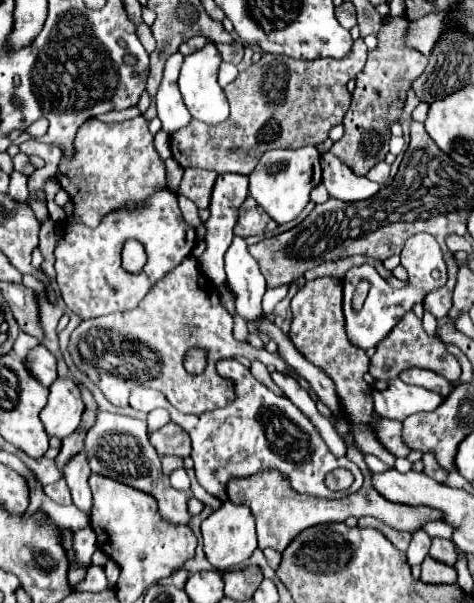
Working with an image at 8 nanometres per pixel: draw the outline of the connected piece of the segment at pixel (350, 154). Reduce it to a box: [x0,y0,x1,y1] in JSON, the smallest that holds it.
[331,18,427,176]

